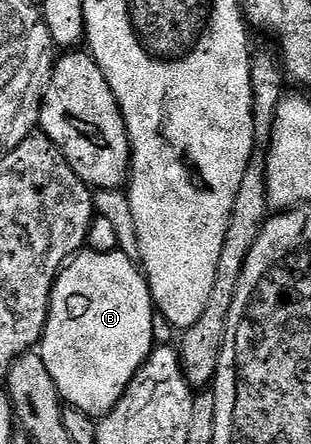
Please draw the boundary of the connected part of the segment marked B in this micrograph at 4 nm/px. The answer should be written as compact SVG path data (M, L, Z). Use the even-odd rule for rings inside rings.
M86 248L75 254L62 267L61 274L58 275L57 280L54 282L54 290L50 293L50 315L46 321L46 327L42 333L42 341L40 343L40 355L44 362L44 367L48 370L48 374L52 376L52 380L55 381L61 401L67 407L91 416L105 416L109 414L117 402L122 399L126 389L130 387L132 379L138 375L138 370L146 363L151 350L155 349L154 318L156 319L156 307L154 305L154 298L150 294L150 283L145 273L140 269L139 263L133 257L126 255L121 249L116 249L112 252L96 252Z

